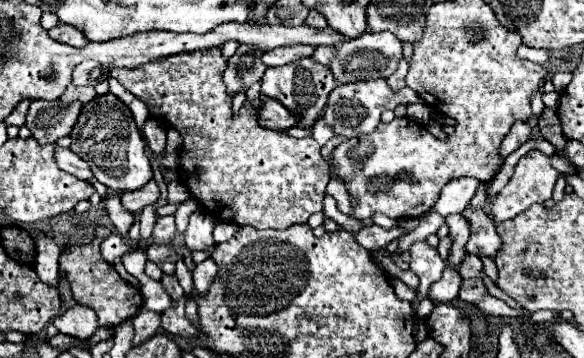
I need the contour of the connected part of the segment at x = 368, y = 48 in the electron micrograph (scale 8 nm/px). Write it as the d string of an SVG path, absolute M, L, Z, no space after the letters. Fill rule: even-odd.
M366 32L356 40L346 40L340 46L336 46L336 60L332 60L330 70L338 84L388 78L396 70L398 58L402 58L402 44L392 32L380 32L380 34Z

